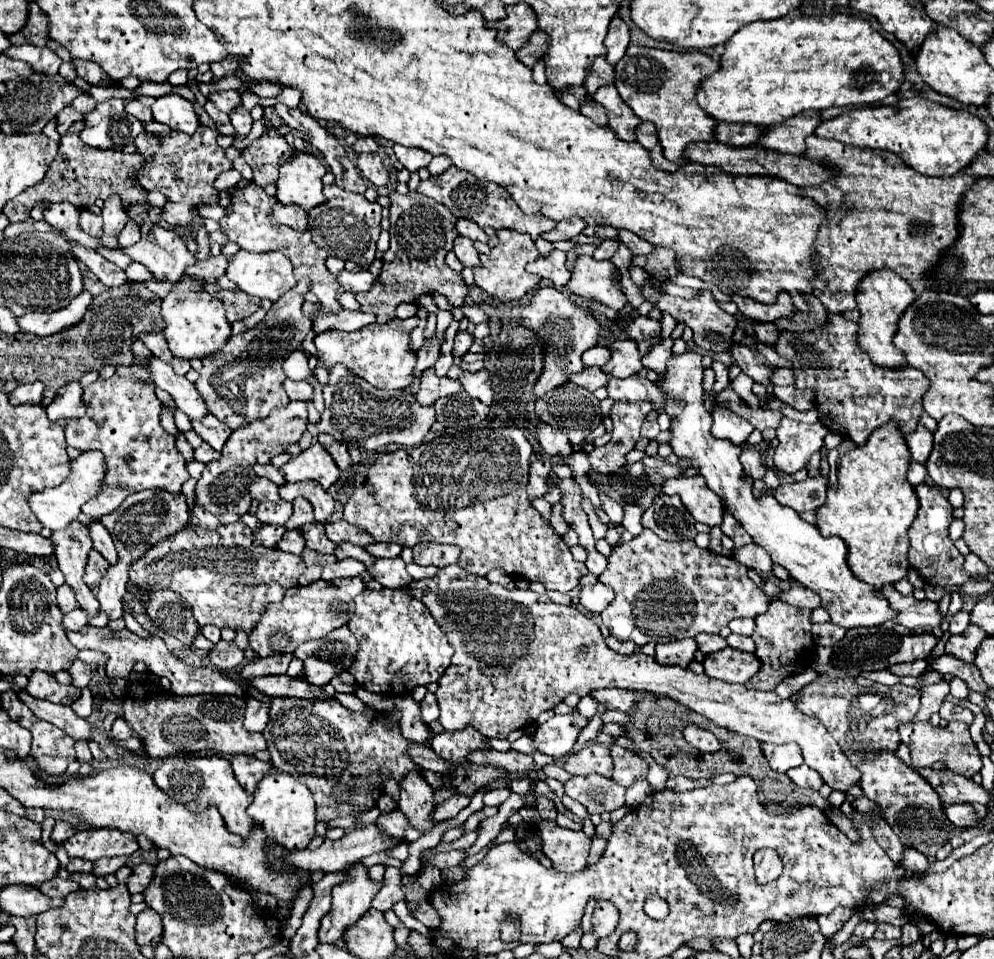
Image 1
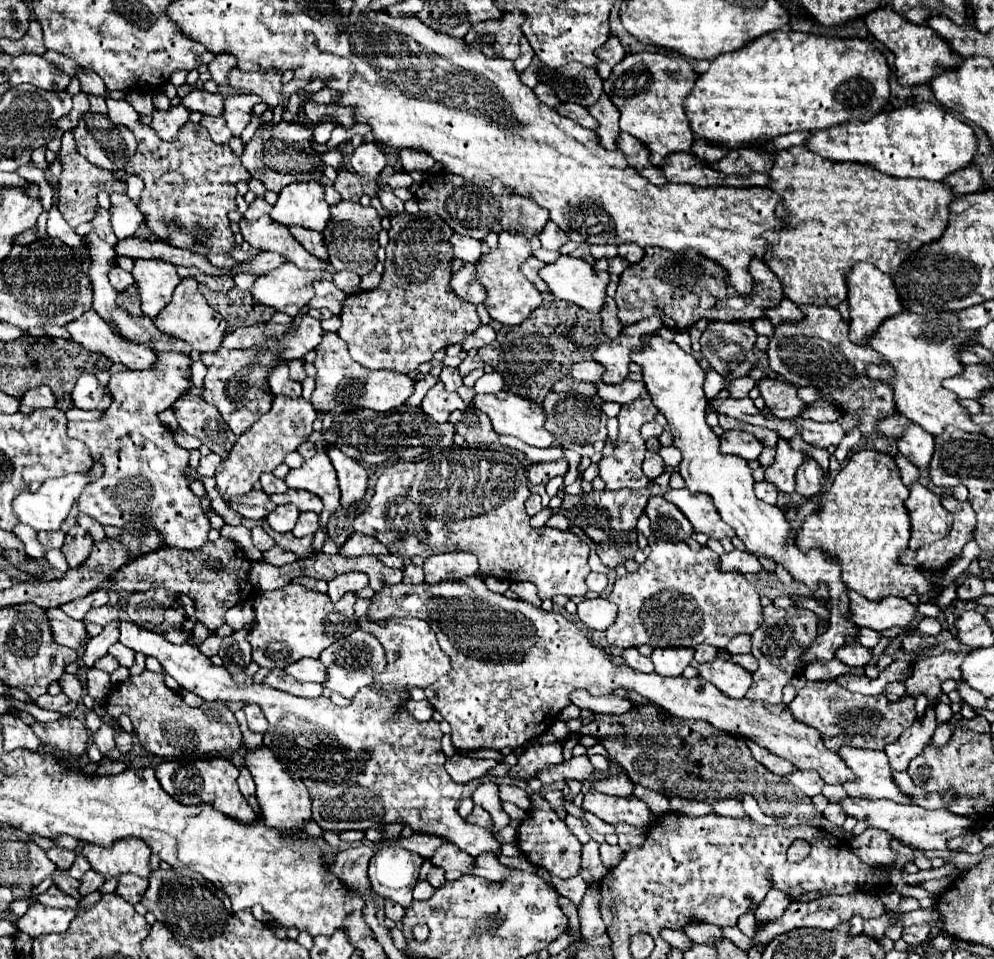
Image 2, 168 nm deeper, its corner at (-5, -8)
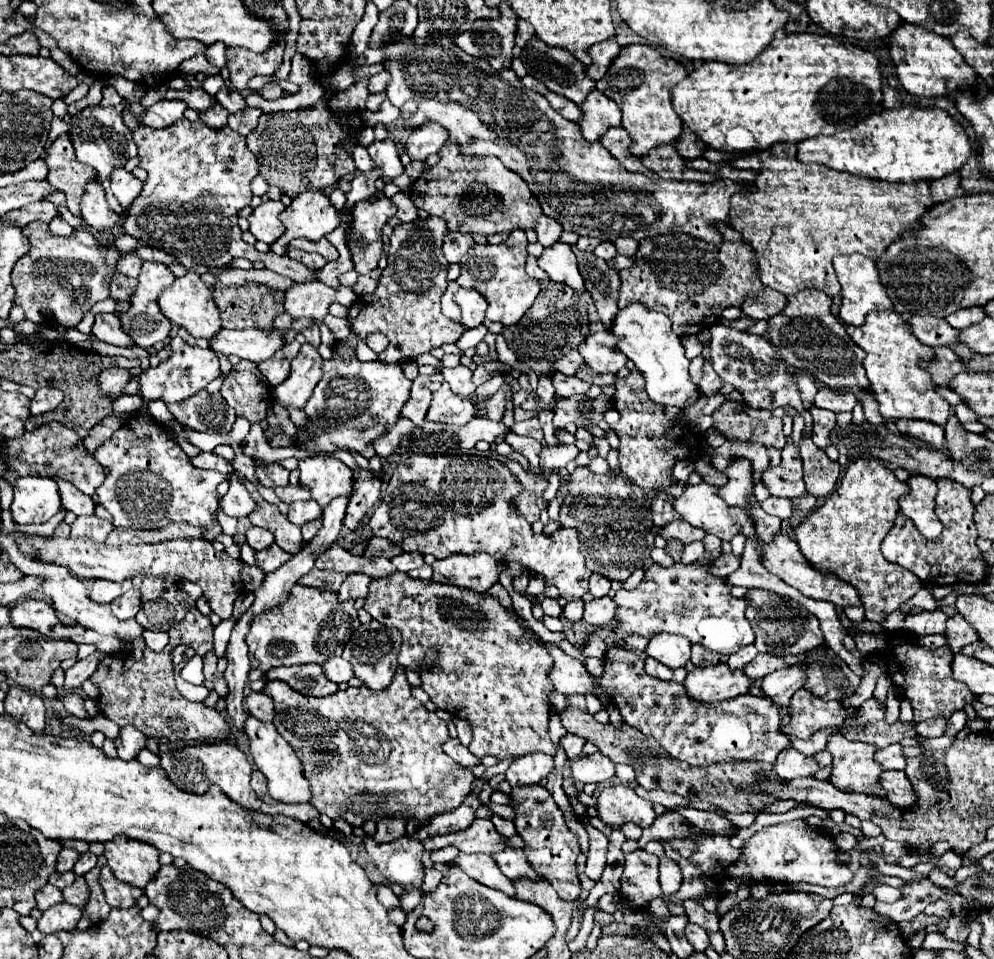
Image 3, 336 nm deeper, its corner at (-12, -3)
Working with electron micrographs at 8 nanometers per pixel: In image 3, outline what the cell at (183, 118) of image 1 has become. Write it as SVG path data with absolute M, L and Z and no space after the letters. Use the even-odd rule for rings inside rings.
M164 99L146 109L142 123L148 127L154 127L154 129L164 129L164 127L170 127L176 121L184 119L186 109L188 109L188 105L182 101L166 101Z

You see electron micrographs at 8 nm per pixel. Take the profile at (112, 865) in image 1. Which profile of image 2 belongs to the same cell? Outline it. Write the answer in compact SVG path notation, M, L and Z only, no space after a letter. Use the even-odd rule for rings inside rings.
M89 870L89 872L81 878L81 884L79 884L79 894L81 894L81 896L87 896L87 894L95 892L101 884L103 884L103 876L99 876L95 870Z

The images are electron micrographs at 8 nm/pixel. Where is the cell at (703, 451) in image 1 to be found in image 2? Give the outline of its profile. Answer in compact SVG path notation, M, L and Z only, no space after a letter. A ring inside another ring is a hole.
M653 334L647 342L641 342L641 350L631 354L631 362L641 366L643 384L647 386L647 392L655 404L655 408L667 418L671 432L675 436L675 446L683 452L683 462L679 466L679 474L683 476L687 488L691 492L703 492L713 498L713 504L717 506L723 522L735 528L737 538L747 546L751 554L765 554L771 556L775 562L783 564L785 570L801 580L809 590L817 590L819 582L829 584L831 590L831 604L827 606L831 612L829 628L825 634L819 634L815 642L807 648L807 654L803 654L803 662L799 672L803 672L811 662L817 660L831 660L837 652L837 648L845 642L847 634L859 634L859 628L849 622L847 618L847 594L845 584L841 582L841 568L839 564L829 558L821 550L811 550L803 554L795 542L785 544L785 538L789 534L789 522L785 514L771 504L761 502L753 492L753 476L751 468L743 458L727 456L719 452L719 438L711 432L711 428L705 422L705 410L707 400L703 392L703 380L705 372L697 364L697 360L691 354L685 354L675 342L667 342L661 336Z

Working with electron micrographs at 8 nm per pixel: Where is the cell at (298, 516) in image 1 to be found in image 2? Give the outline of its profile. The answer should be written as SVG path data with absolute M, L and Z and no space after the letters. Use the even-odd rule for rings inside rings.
M303 512L303 514L299 516L297 526L293 528L293 534L295 534L297 538L303 538L303 536L315 534L317 528L319 528L319 516L317 516L317 514L311 514L311 512Z

